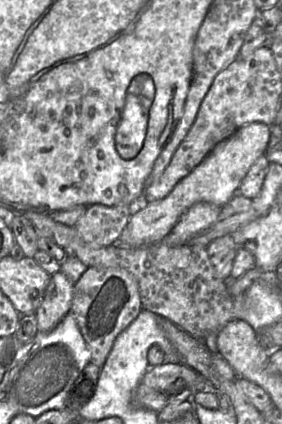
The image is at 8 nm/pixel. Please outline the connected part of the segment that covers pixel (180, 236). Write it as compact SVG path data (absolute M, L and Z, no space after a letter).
M212 203L194 204L180 217L161 242L167 245L187 245L192 237L213 224L220 211L221 207Z

